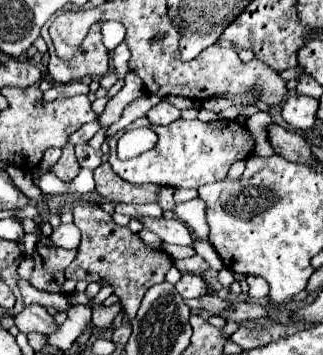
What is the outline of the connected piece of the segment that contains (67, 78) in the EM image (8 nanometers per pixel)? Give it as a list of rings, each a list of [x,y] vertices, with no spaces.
[[[101,22],[92,25],[83,40],[83,54],[75,54],[71,60],[61,60],[53,54],[53,42],[47,32],[47,26],[41,28],[41,36],[49,46],[49,76],[55,82],[73,82],[81,80],[83,76],[105,76],[109,72],[109,50],[103,46],[101,35]]]

